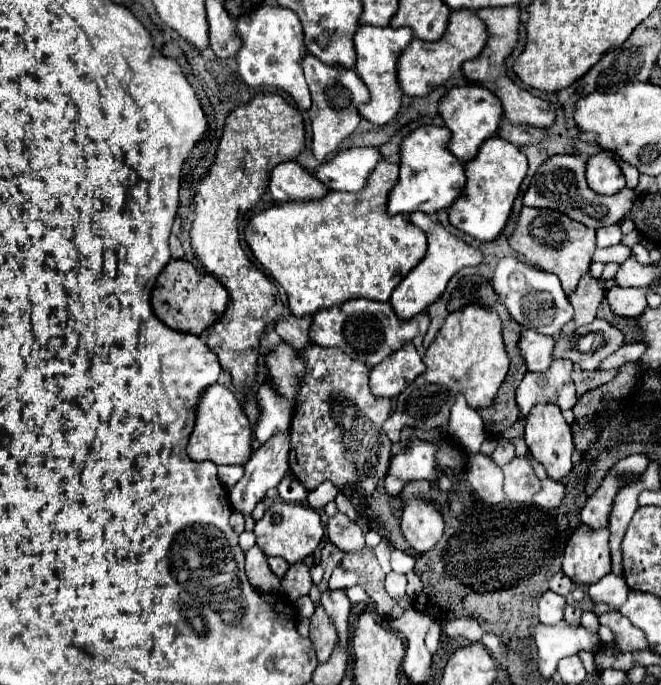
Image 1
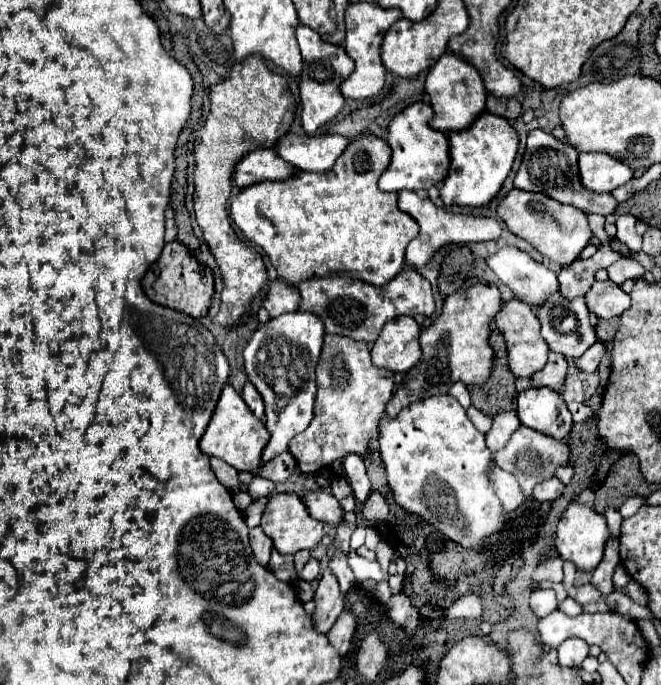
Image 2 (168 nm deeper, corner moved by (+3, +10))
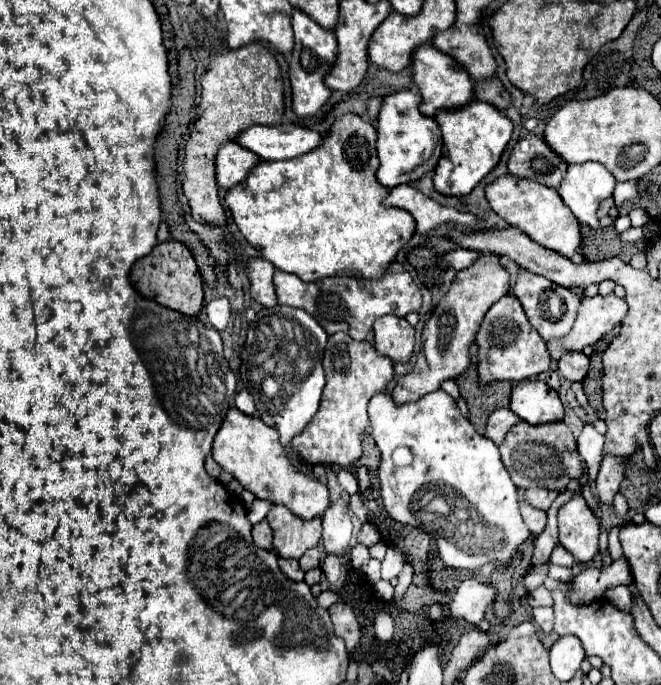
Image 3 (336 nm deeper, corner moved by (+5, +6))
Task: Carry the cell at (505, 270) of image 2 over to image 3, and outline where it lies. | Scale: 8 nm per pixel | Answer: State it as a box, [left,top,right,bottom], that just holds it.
[438,248,480,270]

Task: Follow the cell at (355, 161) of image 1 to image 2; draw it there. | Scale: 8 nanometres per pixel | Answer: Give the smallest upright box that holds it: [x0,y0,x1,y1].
[276,134,348,172]

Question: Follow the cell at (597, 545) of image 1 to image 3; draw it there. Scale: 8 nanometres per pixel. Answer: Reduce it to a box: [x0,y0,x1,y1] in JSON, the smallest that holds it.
[558,496,600,562]

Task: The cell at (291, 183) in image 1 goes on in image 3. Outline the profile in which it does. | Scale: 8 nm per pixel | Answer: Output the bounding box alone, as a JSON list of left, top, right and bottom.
[216,142,262,190]

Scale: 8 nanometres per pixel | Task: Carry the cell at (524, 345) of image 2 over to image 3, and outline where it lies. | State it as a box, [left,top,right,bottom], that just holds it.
[476,296,550,384]

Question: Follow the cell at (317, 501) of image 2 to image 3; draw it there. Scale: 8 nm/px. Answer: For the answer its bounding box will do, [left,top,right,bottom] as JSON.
[212,408,328,520]

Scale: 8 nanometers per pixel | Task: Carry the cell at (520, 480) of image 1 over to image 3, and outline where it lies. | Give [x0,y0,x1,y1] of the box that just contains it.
[500,420,582,490]

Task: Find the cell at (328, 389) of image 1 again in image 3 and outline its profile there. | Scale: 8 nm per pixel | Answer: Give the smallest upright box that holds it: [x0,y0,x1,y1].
[292,332,394,466]

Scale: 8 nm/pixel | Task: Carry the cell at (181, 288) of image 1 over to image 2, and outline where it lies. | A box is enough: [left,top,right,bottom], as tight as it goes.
[142,242,214,318]

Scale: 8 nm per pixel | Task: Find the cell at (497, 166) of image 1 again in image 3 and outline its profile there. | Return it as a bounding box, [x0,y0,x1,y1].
[434,100,512,196]

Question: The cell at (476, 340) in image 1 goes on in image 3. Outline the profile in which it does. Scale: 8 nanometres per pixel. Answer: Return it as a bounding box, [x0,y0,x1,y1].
[392,254,508,406]

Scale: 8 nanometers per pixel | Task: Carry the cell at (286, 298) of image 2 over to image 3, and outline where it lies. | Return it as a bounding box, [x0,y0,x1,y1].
[248,258,278,308]

